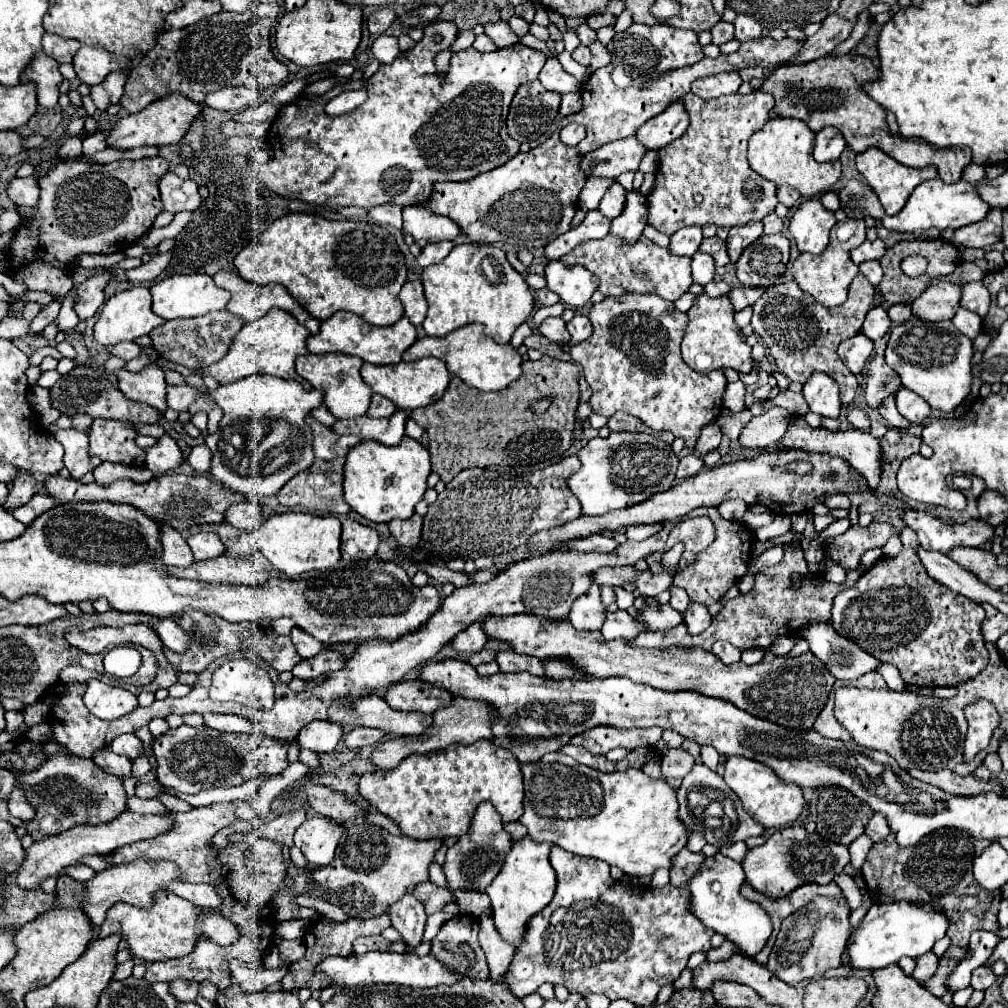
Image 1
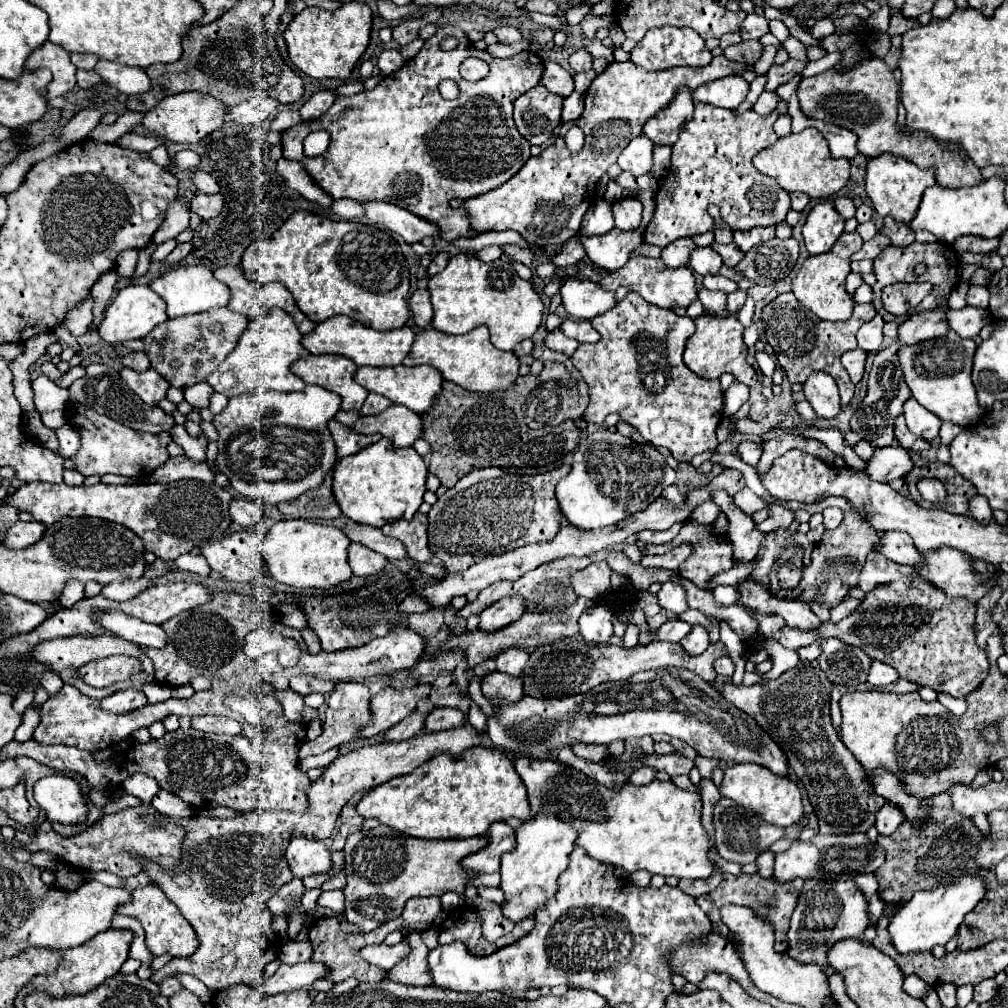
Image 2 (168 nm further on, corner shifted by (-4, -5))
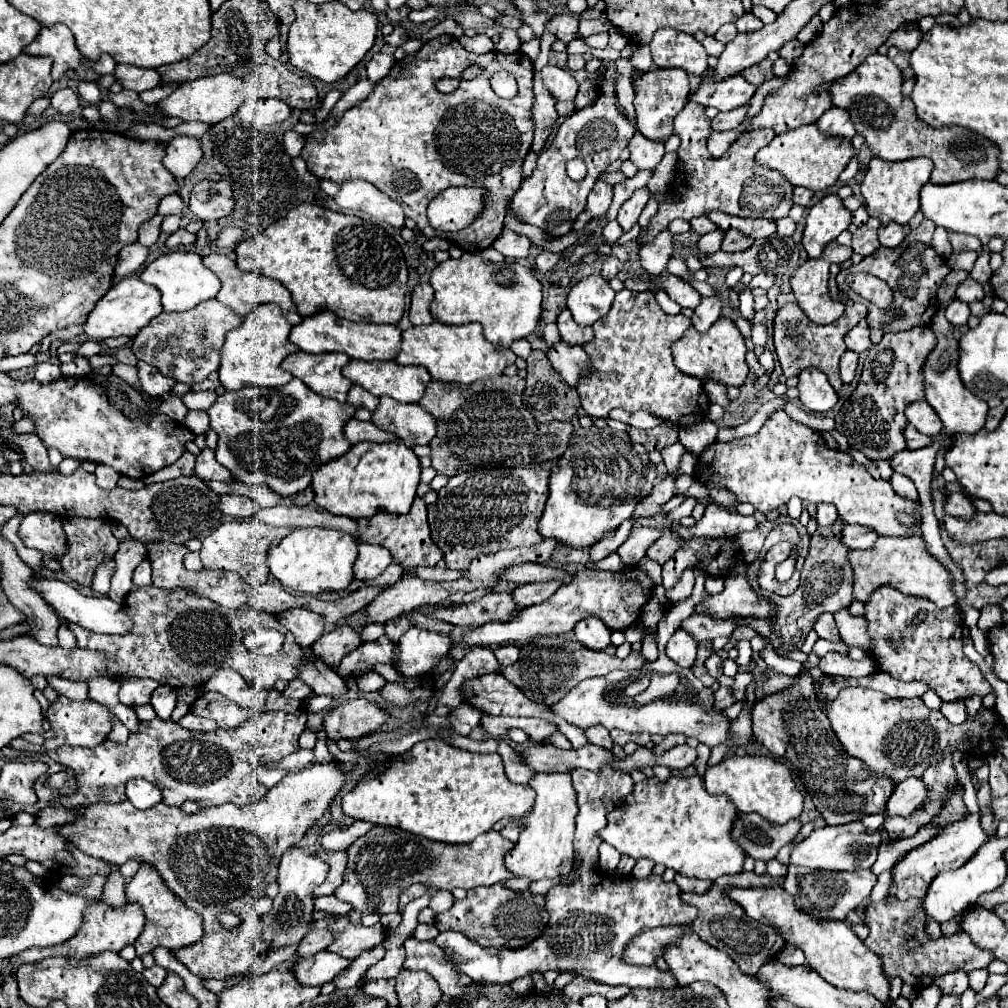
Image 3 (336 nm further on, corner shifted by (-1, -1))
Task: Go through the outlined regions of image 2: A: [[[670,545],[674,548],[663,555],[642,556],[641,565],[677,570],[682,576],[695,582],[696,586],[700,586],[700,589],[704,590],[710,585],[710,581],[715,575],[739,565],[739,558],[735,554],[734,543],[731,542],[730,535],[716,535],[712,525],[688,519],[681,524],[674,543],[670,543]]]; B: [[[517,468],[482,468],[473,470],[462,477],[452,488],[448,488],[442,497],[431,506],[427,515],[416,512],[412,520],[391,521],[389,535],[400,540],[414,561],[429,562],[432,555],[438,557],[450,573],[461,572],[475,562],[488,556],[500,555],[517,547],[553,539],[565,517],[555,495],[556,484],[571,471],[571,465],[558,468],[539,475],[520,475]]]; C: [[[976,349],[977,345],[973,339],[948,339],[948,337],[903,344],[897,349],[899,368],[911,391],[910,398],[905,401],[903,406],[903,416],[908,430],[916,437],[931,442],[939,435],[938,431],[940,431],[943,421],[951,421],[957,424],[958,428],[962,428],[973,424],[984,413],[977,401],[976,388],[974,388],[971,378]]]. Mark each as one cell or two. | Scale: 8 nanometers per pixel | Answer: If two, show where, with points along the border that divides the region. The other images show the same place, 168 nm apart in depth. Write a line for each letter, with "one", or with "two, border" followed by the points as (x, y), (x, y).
A: two, border (674, 547), (684, 541), (688, 541), (693, 547), (691, 554), (677, 570)
B: two, border (427, 515), (426, 535), (428, 550), (431, 555)
C: two, border (910, 396), (913, 396), (942, 421)

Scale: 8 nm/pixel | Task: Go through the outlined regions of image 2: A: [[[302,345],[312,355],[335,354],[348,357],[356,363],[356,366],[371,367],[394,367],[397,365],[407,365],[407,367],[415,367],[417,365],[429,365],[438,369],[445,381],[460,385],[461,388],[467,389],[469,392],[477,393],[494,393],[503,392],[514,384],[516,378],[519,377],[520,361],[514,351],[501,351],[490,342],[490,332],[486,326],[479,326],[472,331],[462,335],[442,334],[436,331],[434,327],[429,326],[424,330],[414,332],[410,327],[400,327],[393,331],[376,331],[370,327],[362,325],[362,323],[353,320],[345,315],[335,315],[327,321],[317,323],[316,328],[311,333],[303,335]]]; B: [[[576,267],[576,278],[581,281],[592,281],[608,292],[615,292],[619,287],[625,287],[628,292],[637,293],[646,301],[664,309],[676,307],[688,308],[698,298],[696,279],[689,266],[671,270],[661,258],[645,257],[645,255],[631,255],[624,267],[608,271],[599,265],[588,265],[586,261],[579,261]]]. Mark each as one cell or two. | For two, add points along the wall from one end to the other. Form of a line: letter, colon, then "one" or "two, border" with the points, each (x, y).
A: two, border (416, 332), (407, 355), (402, 361), (403, 363)
B: one

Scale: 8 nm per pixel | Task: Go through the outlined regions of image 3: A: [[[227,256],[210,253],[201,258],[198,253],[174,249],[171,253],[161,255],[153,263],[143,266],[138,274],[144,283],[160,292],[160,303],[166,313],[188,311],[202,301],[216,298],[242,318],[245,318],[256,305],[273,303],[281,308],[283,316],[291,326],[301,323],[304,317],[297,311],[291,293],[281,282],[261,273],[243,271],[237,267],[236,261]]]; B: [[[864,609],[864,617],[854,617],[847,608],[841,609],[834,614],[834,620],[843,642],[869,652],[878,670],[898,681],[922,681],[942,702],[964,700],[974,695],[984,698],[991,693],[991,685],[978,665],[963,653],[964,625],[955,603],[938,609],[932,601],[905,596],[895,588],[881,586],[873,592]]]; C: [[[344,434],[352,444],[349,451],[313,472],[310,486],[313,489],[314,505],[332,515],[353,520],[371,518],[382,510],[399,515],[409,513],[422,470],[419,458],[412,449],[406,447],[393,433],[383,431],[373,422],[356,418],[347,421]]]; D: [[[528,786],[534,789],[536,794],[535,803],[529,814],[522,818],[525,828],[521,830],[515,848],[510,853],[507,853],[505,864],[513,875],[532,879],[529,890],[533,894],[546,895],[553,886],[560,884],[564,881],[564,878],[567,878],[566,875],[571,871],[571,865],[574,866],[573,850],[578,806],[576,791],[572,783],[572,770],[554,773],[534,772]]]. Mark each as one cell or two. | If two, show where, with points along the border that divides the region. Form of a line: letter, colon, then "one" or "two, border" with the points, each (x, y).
A: two, border (202, 258), (201, 261), (219, 279), (220, 287), (217, 290), (216, 297)
B: two, border (864, 616), (871, 640), (871, 654)
C: two, border (398, 438), (385, 442), (361, 441), (352, 445)
D: two, border (563, 878), (560, 875), (555, 875), (548, 879), (542, 878), (532, 881)

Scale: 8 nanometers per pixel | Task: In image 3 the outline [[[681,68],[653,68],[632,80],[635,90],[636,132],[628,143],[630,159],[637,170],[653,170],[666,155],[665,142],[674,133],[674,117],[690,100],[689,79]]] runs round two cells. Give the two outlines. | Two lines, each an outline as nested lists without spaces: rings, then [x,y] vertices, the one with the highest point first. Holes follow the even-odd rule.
[[[653,68],[632,80],[635,90],[636,130],[650,141],[665,143],[674,133],[674,117],[690,100],[689,79],[686,71],[681,68]]]
[[[638,131],[633,134],[633,138],[628,143],[630,149],[630,159],[637,170],[653,170],[666,155],[665,143],[661,141],[650,141],[643,137]]]

